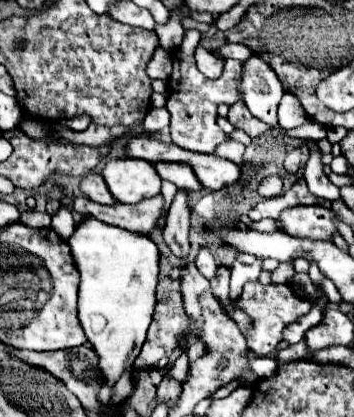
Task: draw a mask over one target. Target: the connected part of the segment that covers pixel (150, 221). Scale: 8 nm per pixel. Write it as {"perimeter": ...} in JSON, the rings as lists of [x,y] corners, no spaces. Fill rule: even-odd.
{"perimeter":[[[79,196],[73,200],[73,208],[81,214],[93,214],[97,216],[97,220],[103,220],[107,224],[125,228],[125,230],[133,230],[133,232],[141,232],[141,234],[149,234],[153,228],[157,228],[157,222],[163,218],[165,214],[165,200],[163,196],[153,196],[147,200],[141,200],[137,204],[113,204],[113,206],[101,206],[93,200],[89,200],[87,196]]]}

